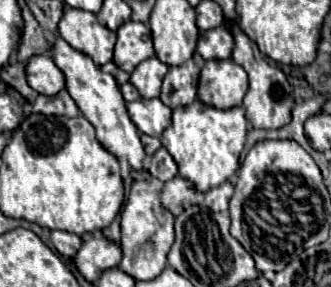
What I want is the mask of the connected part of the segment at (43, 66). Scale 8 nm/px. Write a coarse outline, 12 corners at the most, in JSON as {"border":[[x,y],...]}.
{"border":[[52,57],[28,59],[30,87],[56,95],[66,87],[64,73]]}

